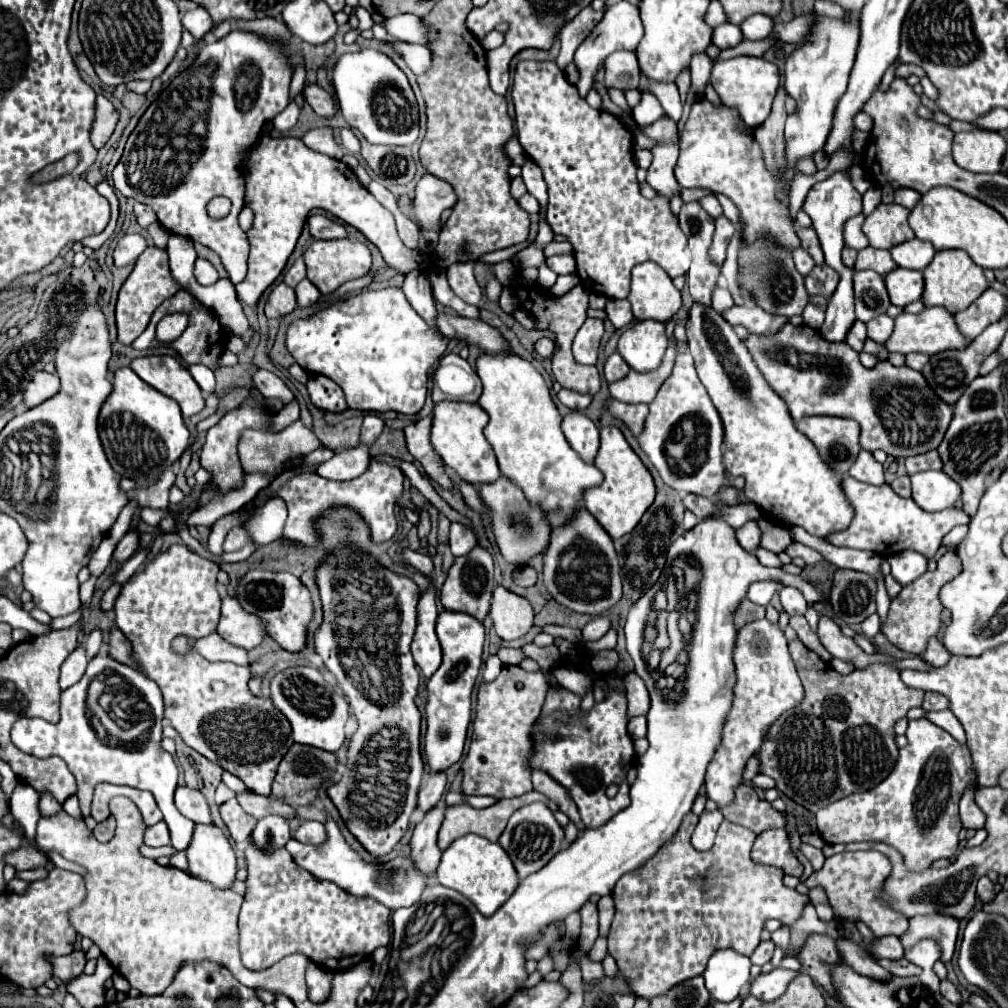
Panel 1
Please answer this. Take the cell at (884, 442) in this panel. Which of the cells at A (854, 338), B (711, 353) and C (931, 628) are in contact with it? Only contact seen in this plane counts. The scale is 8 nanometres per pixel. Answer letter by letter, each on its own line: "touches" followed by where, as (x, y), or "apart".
A: touches (850, 346)
B: touches (767, 381)
C: apart

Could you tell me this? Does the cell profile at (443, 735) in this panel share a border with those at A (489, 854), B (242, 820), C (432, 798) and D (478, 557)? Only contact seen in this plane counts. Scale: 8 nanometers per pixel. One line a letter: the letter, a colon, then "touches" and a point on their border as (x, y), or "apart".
A: apart
B: apart
C: touches (435, 771)
D: touches (465, 614)

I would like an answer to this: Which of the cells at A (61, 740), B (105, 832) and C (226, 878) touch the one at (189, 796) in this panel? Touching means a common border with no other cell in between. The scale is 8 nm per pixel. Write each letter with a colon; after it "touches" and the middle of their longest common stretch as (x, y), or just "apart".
A: touches (179, 810)
B: apart
C: touches (203, 823)

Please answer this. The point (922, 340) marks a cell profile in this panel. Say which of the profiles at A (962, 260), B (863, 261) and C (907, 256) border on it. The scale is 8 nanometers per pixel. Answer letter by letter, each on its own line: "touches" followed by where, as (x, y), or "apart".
A: touches (942, 307)
B: apart
C: apart

